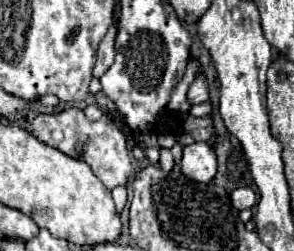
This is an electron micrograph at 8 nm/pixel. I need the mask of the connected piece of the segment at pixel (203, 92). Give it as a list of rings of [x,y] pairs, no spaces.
[[[196,76],[196,80],[192,82],[190,90],[188,90],[188,100],[192,104],[200,104],[200,102],[208,102],[208,84],[206,84],[206,76]]]

